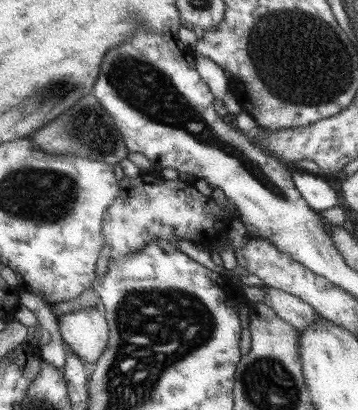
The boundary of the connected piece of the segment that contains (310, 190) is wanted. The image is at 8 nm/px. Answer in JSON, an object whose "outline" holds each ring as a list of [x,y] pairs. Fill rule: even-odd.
{"outline":[[[304,170],[292,172],[292,183],[300,192],[309,208],[318,214],[338,206],[338,192],[321,174],[309,173]]]}

